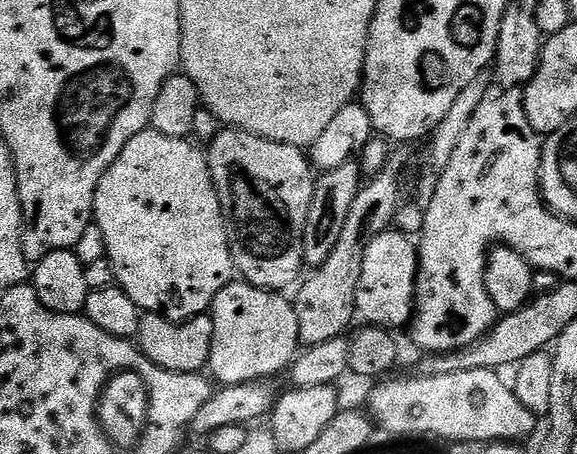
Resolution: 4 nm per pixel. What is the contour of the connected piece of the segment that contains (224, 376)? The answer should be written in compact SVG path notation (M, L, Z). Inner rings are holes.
M233 281L218 293L218 297L214 297L210 308L214 333L208 367L217 384L229 387L255 383L291 368L302 344L298 337L296 304L286 296L256 287L253 283Z

